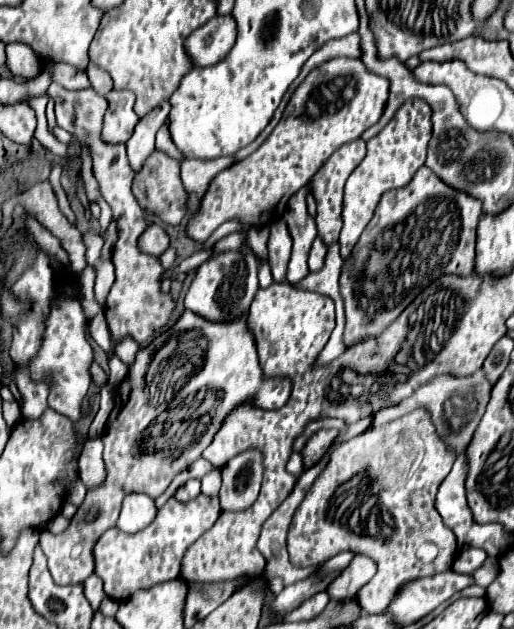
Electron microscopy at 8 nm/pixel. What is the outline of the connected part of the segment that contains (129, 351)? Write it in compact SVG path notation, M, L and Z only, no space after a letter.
M121 339L121 343L115 343L115 355L125 363L125 365L131 365L133 363L133 357L137 353L139 345L133 343L133 339Z

